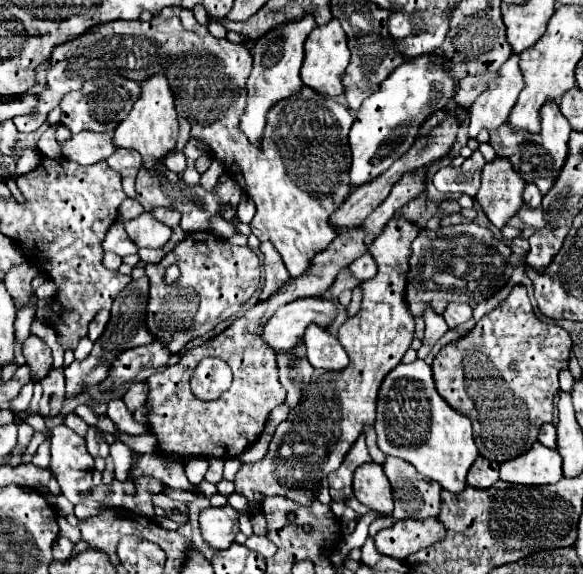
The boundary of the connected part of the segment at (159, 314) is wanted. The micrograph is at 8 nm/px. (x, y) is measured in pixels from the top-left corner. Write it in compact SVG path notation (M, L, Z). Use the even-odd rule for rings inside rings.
M198 231L188 233L185 241L181 241L159 265L147 265L145 271L151 283L145 325L149 333L175 355L191 339L203 337L221 321L241 311L259 287L261 263L249 247L235 247L217 239L211 231ZM173 263L179 267L181 275L169 285L165 283L165 269Z

